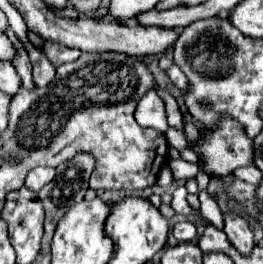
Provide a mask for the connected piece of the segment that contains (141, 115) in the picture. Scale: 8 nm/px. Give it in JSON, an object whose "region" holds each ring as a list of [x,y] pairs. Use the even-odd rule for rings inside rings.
{"region":[[[148,91],[134,113],[138,125],[142,127],[152,127],[156,131],[166,131],[168,129],[168,121],[166,121],[166,111],[164,111],[164,101],[154,93]]]}

